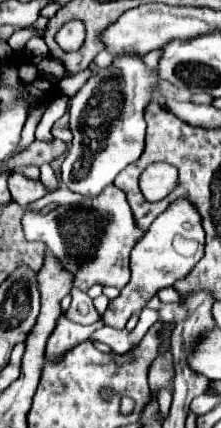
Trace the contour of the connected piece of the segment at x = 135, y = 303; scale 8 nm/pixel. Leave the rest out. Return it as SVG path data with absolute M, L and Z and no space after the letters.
M177 198L169 204L169 208L157 216L157 220L149 226L145 236L131 250L131 280L121 290L121 294L109 302L107 312L101 316L105 326L125 328L129 316L133 312L141 312L141 308L161 290L173 286L177 280L185 278L191 268L203 258L205 248L205 232L201 226L201 216L197 206L191 200Z

